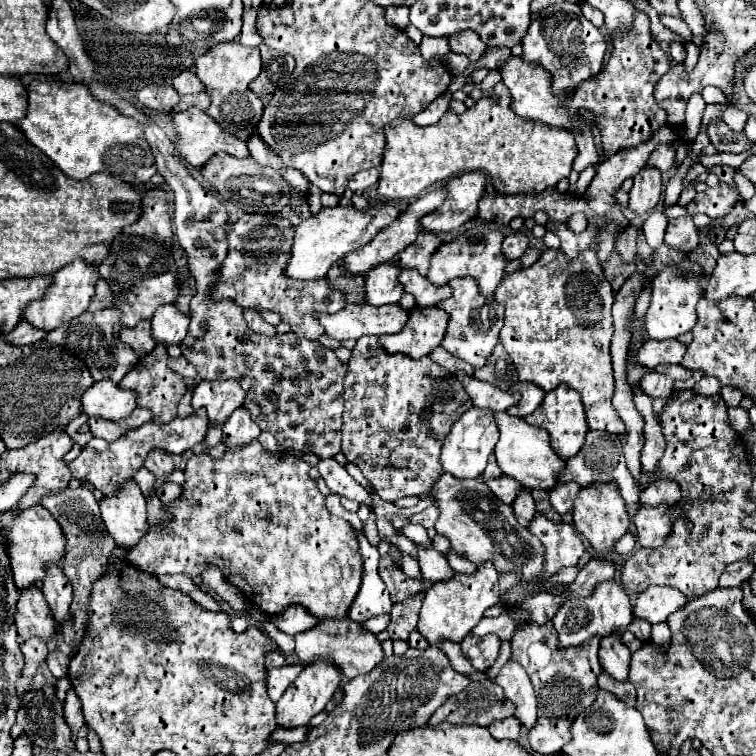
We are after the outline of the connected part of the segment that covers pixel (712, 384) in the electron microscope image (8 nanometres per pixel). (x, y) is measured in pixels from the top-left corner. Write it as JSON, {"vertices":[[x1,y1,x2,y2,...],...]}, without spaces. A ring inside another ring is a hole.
{"vertices":[[708,376,698,380,694,386,696,394,702,394,702,396,716,396,716,394,720,394,720,388,722,388,722,384,716,378,708,378]]}

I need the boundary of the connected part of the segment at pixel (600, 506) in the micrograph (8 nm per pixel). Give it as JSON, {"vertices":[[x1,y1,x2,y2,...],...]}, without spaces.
{"vertices":[[604,484,604,488,580,488,576,500,574,500,574,526,576,530,586,536,590,546,598,552,608,552,612,550,614,542,626,534,628,530,628,512,624,500,620,500,620,492,616,492,614,484]]}

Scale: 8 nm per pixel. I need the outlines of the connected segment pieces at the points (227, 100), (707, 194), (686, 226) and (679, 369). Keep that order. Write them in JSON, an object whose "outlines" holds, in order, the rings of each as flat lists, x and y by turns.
{"outlines":[[[240,42,216,44,216,48,210,48,206,54,202,54,194,66,196,76,204,82,212,98,212,104,206,110,206,114,212,116,216,122,220,122,228,132,240,136,242,140,250,136,250,132,256,128,262,116,262,102,248,88,248,84,260,74,260,70,262,70,260,50,248,48]],[[720,182,716,188,708,188,696,194,696,198,688,204,688,212,690,214,702,212,712,220,720,220,724,214,728,214,734,208,736,202,740,202,740,194]],[[676,218,668,222,668,230,664,242,682,250,692,250,698,246,698,228,694,226,692,218]],[[660,364,656,368,656,372,662,372,662,374,670,376,672,380,688,380,688,378,692,378,692,372,686,370,684,366,680,366,680,364]]]}

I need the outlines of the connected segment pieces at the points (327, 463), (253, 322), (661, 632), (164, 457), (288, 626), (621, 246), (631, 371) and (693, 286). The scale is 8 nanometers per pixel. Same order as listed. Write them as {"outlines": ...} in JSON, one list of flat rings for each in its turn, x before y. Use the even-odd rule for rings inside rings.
{"outlines":[[[334,458,320,460,317,464,320,476,328,484,328,488,340,496,346,496,350,500,356,500,360,504,370,506,370,496,368,492,346,472,344,464,336,462]],[[244,310,244,320,258,334,266,334,266,336,274,336,276,334,276,328,272,324,268,324,256,310]],[[654,624,652,626,652,644,656,646,668,646,670,640,670,630,666,624]],[[160,450,150,452,150,454,146,456,144,466,146,466,150,472,154,472,156,478,166,478,166,476,174,470,172,458,170,458,166,452,160,452]],[[300,604,288,606,284,612,270,616,270,620,276,624,276,628,280,632,286,632,292,636,306,632,308,628,314,628,320,622,320,620,316,620,316,616,312,616,308,610,304,610,304,606,300,606]],[[624,228,620,238,616,240,616,250,622,254,624,262,630,262,636,256,636,230,634,228]],[[628,362,628,382,630,382,630,386,634,386,636,382,640,382,640,378,642,378,646,372,648,372,648,368,644,368,644,366,640,366,640,364]],[[670,266,652,280,652,300,646,314,646,330,652,340,672,340,680,334,692,332,692,328,696,326,696,304,704,298,700,286,700,280,704,276,704,270,700,270,698,274,680,266]]]}

